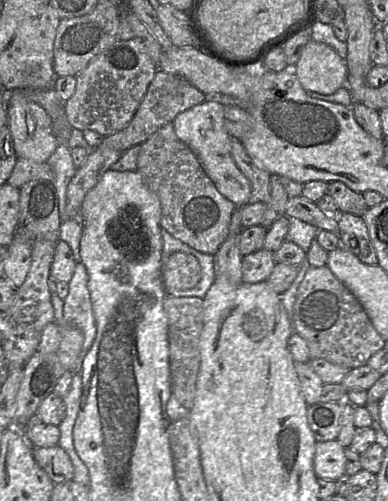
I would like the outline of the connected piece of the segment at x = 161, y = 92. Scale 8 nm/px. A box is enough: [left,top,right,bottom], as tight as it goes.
[100,69,207,151]

